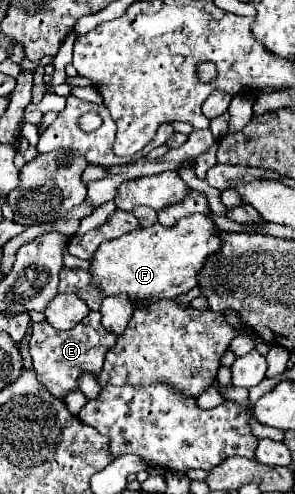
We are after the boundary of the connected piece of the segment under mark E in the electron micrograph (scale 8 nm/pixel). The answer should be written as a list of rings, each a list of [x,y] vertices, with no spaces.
[[[90,311],[88,317],[84,317],[84,321],[80,321],[74,329],[68,329],[68,331],[54,329],[46,321],[32,323],[30,355],[34,359],[36,377],[40,383],[44,383],[48,387],[48,391],[54,397],[64,397],[68,391],[78,387],[76,379],[82,371],[90,371],[96,375],[100,373],[100,369],[104,365],[104,355],[116,341],[118,341],[118,335],[108,333],[100,325],[100,313],[98,311]]]

